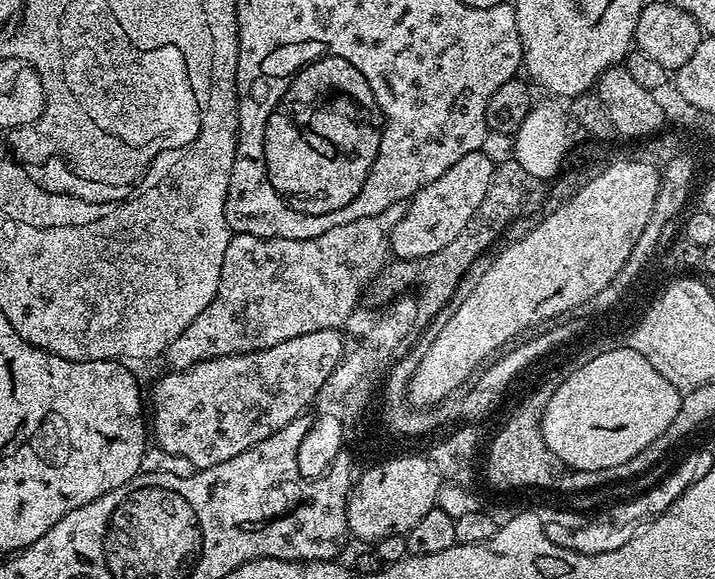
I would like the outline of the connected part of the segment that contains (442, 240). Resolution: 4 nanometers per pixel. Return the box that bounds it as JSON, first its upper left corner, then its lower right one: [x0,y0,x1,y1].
[390,150,496,262]

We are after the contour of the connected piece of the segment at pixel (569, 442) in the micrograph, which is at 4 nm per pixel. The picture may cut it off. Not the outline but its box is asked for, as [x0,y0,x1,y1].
[541,347,681,471]

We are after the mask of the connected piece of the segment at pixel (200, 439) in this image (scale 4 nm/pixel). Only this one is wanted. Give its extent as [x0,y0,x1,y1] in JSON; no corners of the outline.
[150,328,346,470]

